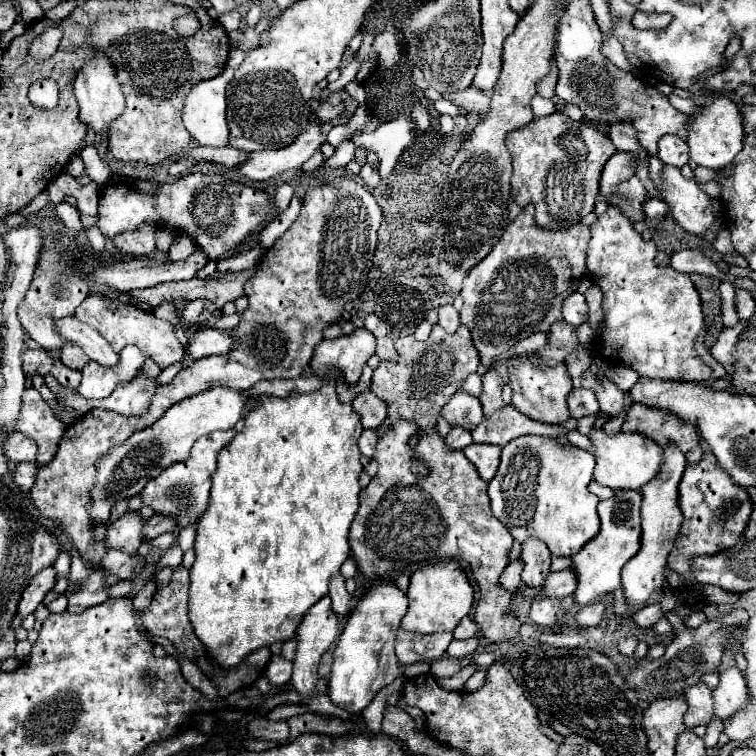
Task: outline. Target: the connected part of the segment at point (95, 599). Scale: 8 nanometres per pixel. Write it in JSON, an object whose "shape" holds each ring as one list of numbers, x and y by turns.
{"shape":[[79,555,73,557,71,561,71,569,69,569,69,585,65,589,65,597,69,601,69,611,71,613,81,613,87,607,99,605,103,601,107,601,109,593,109,585,105,585,107,581,107,571,103,569,87,569,81,561]]}

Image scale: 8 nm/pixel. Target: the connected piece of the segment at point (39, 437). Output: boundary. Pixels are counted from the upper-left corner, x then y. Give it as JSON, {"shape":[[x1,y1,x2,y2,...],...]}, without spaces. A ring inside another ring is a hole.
{"shape":[[27,387,23,393,23,407,17,421,17,431,35,439,39,447,37,463,47,463,57,451,65,425,53,415,49,405,41,399,39,391]]}

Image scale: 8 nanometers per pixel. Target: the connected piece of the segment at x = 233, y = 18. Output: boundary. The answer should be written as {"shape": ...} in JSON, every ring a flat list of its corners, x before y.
{"shape":[[233,11,233,13,225,13,219,17,219,23,227,29,227,31,233,31,233,29,239,29,239,13]]}

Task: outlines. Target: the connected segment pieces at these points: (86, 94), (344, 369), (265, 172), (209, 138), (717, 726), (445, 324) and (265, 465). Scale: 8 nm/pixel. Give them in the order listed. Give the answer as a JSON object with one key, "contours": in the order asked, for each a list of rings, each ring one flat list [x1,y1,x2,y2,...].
{"contours":[[[97,55,95,59,91,59,81,67,73,87,79,103,79,121,89,129,93,129,97,137,101,137,101,133,111,127,111,123,121,115,125,107,125,97,121,93,121,85,115,79,113,65,109,63,109,59,105,59,105,55]],[[355,329,351,335,341,335,333,341,323,339,311,359,311,371,325,375,329,369,337,369,347,385,353,385,361,377,361,369,375,353,375,335,367,329]],[[309,123,309,129,301,133,289,147,249,153,247,159,237,167,237,173,249,177,251,181,265,181,283,171,301,169,301,165,309,161,313,153,325,143,325,135,321,135,319,127,321,123]],[[225,67,223,75,217,75,215,79,199,81,189,91,189,95,185,97,185,107,183,107,185,129,203,147,225,147,229,143,229,127,227,127,227,121,225,121,225,111,227,111,225,85,233,79,233,71,235,71,233,67]],[[715,716,709,725,707,726,703,741,707,748,713,748,717,745,719,736,723,731,723,722,721,719]],[[443,305,439,307,439,325,447,331,447,333,455,333,459,327,459,313,453,305]],[[324,377,325,383,321,389,315,393,293,393,285,399,279,397,261,397,257,409,249,411,245,417,245,427,241,433,237,433,227,447,219,451,219,467,213,473,213,485,211,485,211,497,209,497,209,507,207,511,197,519,197,535,195,535,195,563,191,567,191,587,189,587,189,619,199,635,201,643,205,645,207,659,229,669,241,663,247,655,261,647,271,647,273,643,285,643,295,639,297,627,309,607,313,607,321,597,327,595,329,591,329,579,339,573,341,565,349,557,349,543,347,543,347,533,349,525,357,513,359,507,359,473,361,473,361,463,359,463,359,449,357,449,357,439,363,431,359,423,359,415,351,409,351,405,341,405,337,399,336,378]]]}

